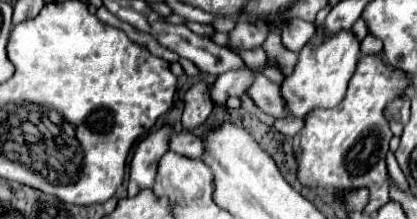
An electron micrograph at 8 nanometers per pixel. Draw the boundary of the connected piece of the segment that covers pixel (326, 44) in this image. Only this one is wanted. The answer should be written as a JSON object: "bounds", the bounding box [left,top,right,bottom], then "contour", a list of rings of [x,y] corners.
{"bounds":[281,28,359,118],"contour":[[[317,28],[311,40],[299,52],[295,72],[281,84],[281,94],[285,98],[285,104],[289,106],[289,112],[303,118],[313,108],[337,106],[337,102],[341,102],[341,98],[345,96],[351,76],[355,74],[359,54],[359,40],[351,30],[339,30],[335,34],[329,34],[323,28]]]}

